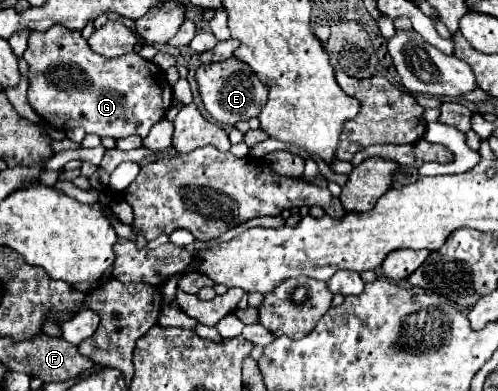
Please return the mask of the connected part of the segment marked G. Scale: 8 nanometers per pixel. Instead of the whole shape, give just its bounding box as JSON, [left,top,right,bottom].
[24,25,172,137]

